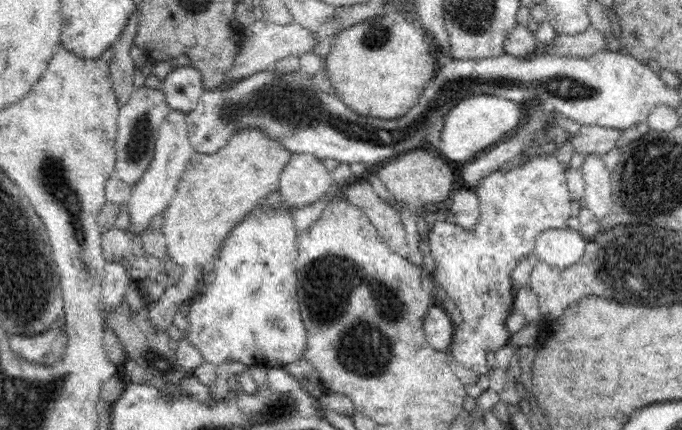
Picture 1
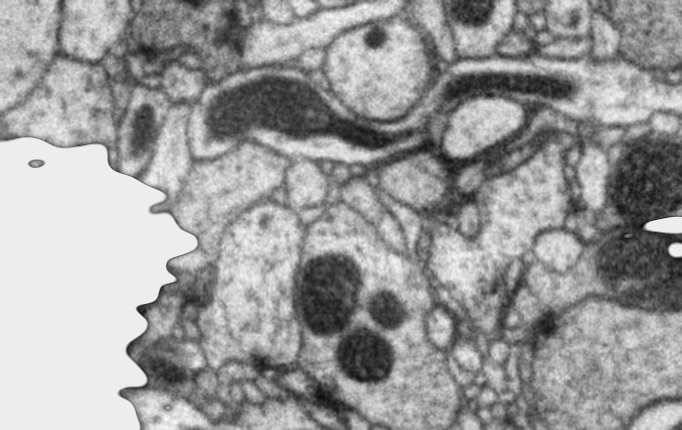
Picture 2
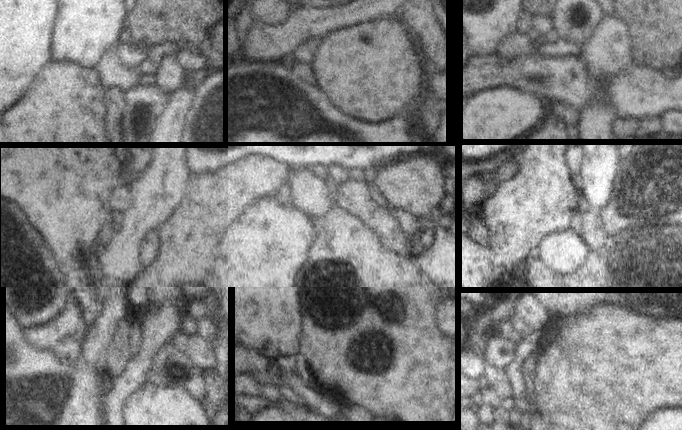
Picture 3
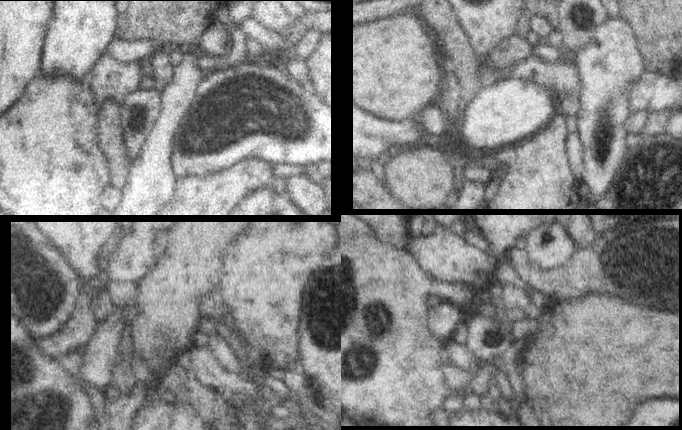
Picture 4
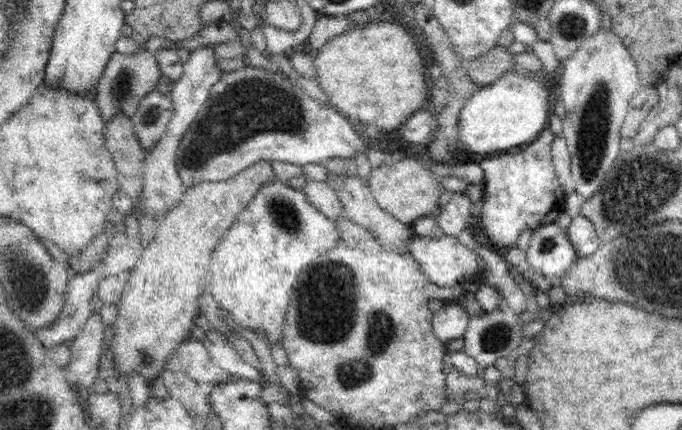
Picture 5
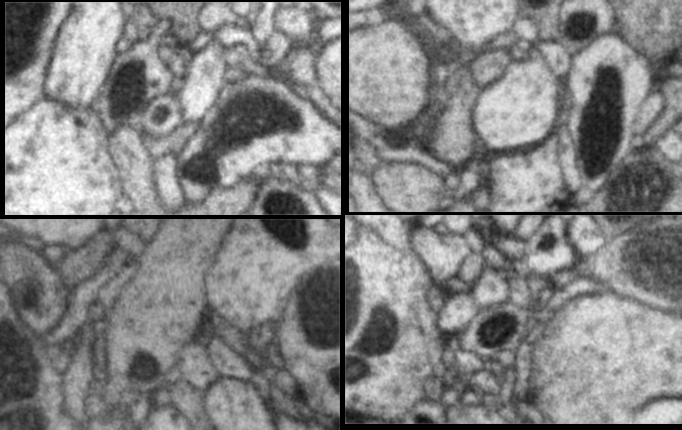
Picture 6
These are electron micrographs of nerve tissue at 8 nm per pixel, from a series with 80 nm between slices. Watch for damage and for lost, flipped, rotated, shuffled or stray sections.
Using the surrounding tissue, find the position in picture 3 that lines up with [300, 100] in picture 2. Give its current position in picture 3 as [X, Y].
[291, 98]

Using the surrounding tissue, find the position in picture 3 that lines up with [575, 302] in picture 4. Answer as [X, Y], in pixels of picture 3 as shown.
[585, 313]

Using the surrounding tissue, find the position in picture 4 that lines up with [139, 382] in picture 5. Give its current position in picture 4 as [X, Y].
[149, 389]

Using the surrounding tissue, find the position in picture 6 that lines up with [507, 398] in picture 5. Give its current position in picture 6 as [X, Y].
[511, 391]

